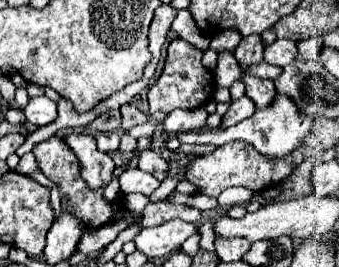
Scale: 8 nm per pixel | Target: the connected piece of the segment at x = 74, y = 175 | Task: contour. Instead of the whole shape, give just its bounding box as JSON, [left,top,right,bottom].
[34,136,120,228]

